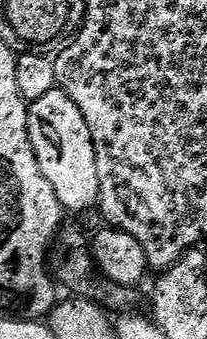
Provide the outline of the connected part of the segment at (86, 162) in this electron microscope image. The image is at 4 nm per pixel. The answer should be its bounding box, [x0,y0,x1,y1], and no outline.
[27,87,101,213]

